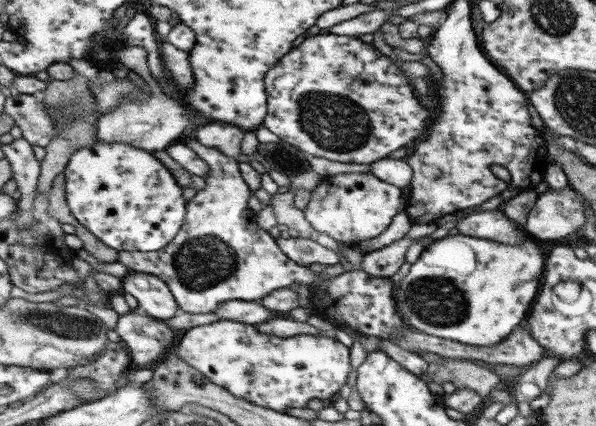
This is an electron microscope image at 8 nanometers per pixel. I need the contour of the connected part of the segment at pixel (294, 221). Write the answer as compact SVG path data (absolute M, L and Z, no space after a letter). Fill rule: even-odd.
M291 191L270 195L268 206L272 208L274 220L276 220L276 224L282 224L290 229L296 230L298 237L314 239L316 233L313 231L310 224L306 222L303 211L294 207L293 195Z

